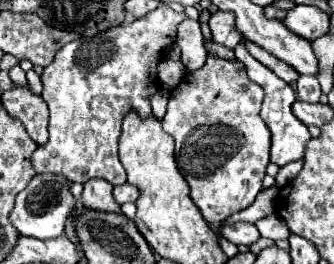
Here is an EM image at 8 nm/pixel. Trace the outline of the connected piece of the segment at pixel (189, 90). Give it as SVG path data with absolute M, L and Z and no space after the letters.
M208 55L206 65L190 73L170 95L162 127L176 141L176 165L190 187L190 199L202 211L202 217L212 229L232 213L252 205L262 189L262 179L270 163L270 129L260 119L262 97L264 91L248 81L240 61L226 61L214 55Z

